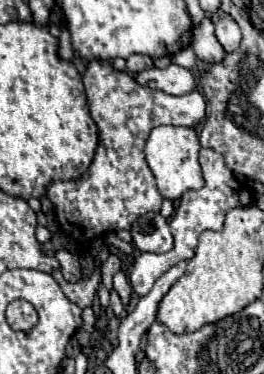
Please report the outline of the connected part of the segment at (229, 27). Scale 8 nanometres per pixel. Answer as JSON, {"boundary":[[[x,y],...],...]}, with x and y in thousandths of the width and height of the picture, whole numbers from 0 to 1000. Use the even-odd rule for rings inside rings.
{"boundary":[[[830,48],[814,59],[814,96],[830,107],[830,118],[852,128],[852,139],[883,139],[905,128],[905,107],[913,107],[913,80],[898,70],[898,59],[883,48]]]}

